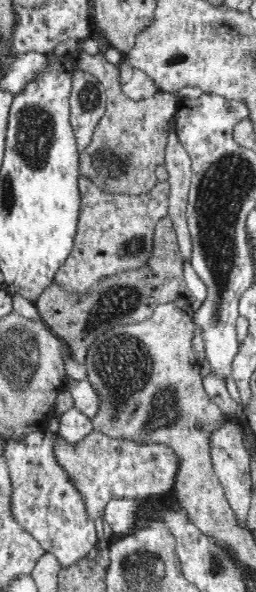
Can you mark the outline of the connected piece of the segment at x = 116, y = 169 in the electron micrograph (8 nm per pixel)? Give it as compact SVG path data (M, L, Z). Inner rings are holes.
M78 52L76 70L90 73L105 87L107 106L103 118L95 126L89 146L79 154L79 174L91 179L106 193L138 195L153 188L158 180L156 168L164 162L168 121L173 118L179 96L172 91L158 89L145 100L131 100L121 92L120 72L104 54L90 55ZM130 154L130 157L127 157ZM127 158L129 161L127 161Z

